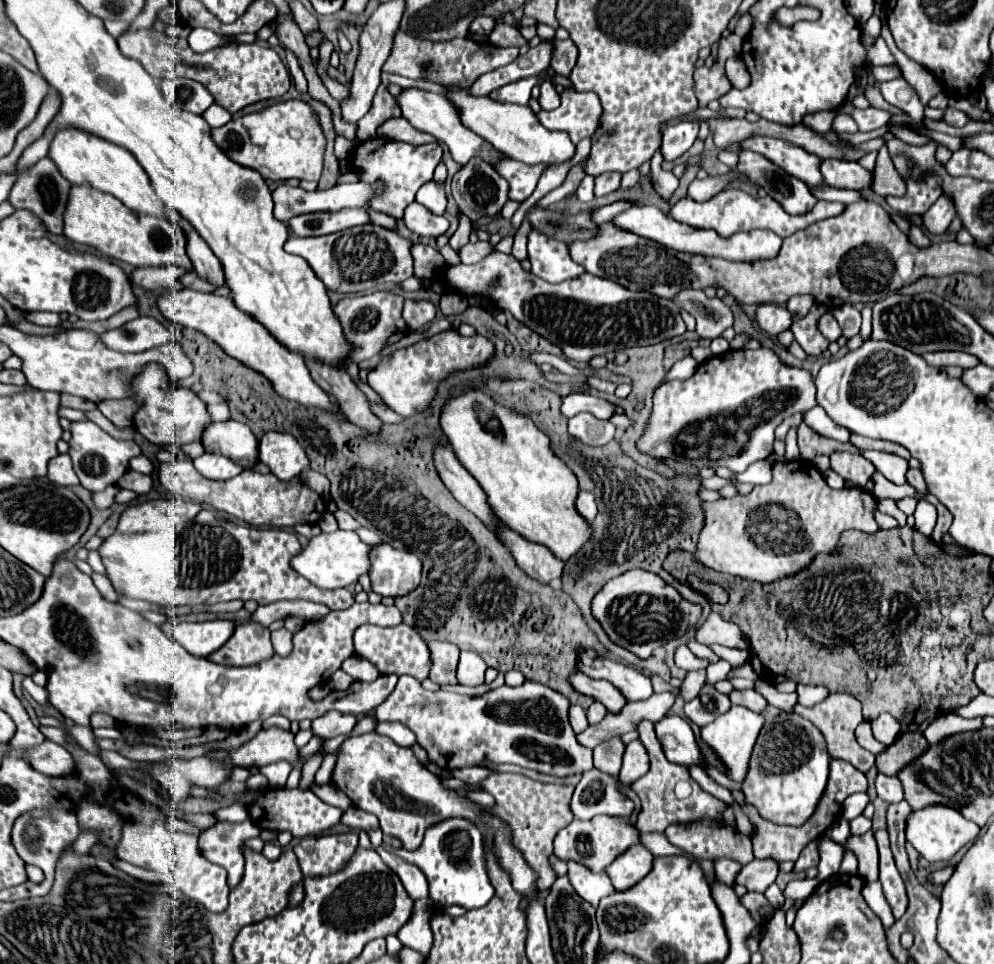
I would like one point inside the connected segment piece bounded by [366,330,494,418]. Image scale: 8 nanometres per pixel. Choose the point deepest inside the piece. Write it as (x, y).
(407, 381)

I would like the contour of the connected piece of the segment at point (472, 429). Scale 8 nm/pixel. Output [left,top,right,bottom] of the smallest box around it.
[440,390,590,560]

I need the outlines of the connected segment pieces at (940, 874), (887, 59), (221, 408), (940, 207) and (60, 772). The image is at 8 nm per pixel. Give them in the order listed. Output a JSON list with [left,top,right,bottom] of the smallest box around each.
[[928,864,956,886],[866,36,898,66],[208,404,230,420],[922,194,956,234],[26,740,74,776]]

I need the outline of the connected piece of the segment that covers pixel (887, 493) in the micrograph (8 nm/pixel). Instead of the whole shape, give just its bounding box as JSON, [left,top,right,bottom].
[872,472,920,500]

